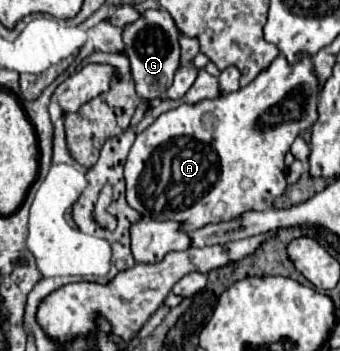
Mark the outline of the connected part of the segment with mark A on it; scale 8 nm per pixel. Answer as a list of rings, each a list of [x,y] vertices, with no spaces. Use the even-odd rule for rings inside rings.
[[[280,54],[246,88],[222,94],[214,100],[196,102],[196,106],[182,104],[160,114],[152,126],[136,136],[128,154],[124,166],[128,204],[142,214],[142,218],[180,222],[184,232],[192,232],[210,222],[232,220],[248,210],[268,210],[274,198],[286,188],[284,156],[290,150],[290,144],[316,120],[318,94],[318,80],[310,58],[302,58],[290,66]]]

